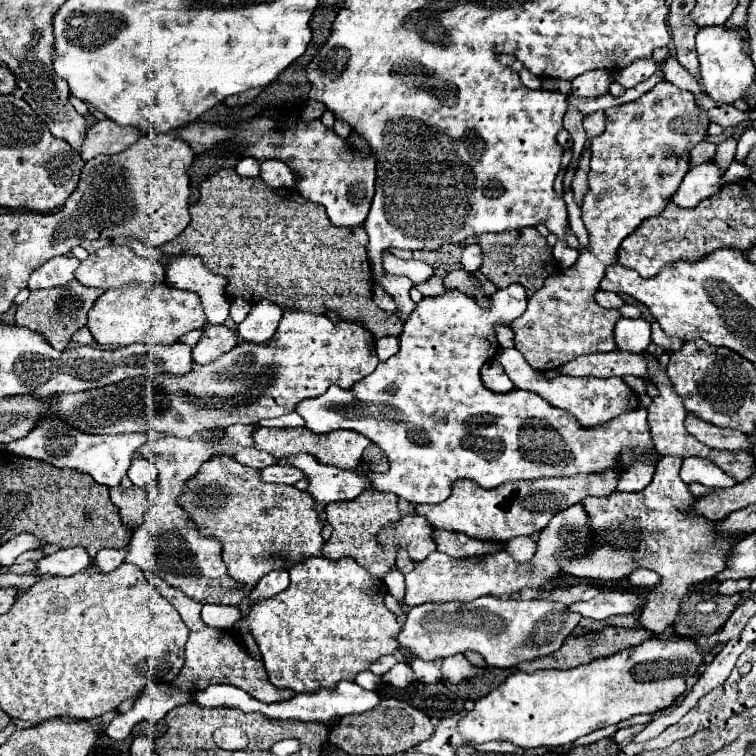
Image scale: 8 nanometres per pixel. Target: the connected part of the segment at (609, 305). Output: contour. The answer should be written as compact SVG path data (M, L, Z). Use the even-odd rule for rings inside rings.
M601 289L595 293L595 301L605 309L621 309L625 305L625 301L619 295L613 295L613 293L607 293Z

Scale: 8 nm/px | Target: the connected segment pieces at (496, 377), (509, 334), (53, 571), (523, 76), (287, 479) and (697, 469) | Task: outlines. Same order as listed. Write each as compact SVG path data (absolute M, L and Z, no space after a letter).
M491 359L481 367L481 381L487 389L495 393L507 393L513 389L511 379L503 373L503 367L499 365L497 359Z
M497 325L495 333L497 333L497 339L499 339L501 347L515 347L515 335L513 335L513 331L509 327Z
M67 547L67 549L59 549L53 555L47 555L43 559L37 561L33 575L41 575L41 577L69 577L75 575L83 569L87 569L91 563L91 557L87 553L87 549L83 547Z
M523 69L523 71L519 72L519 77L521 83L525 85L525 87L529 87L529 89L541 89L541 79L537 77L537 75L533 75L533 73L529 73L527 69Z
M275 463L261 469L261 477L267 483L285 483L285 485L295 485L297 481L307 479L307 475L301 469L287 463Z
M687 457L683 459L681 467L681 479L685 483L703 483L709 487L731 487L735 479L725 475L717 465L713 465L709 459L701 457Z

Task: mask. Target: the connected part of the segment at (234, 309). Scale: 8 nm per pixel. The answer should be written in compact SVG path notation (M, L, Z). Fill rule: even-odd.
M235 299L231 302L231 317L236 324L240 324L248 315L251 303L243 299Z

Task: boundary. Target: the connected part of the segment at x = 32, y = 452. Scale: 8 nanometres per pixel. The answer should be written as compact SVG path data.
M43 419L33 431L31 435L13 441L7 445L7 451L13 455L21 455L21 457L31 457L31 459L41 459L47 461L55 467L69 467L69 469L77 469L81 473L91 475L97 483L107 485L107 487L115 487L121 483L121 479L125 477L133 453L149 441L149 433L123 433L123 435L85 435L81 431L75 431L71 427L67 427L63 421L59 419Z

